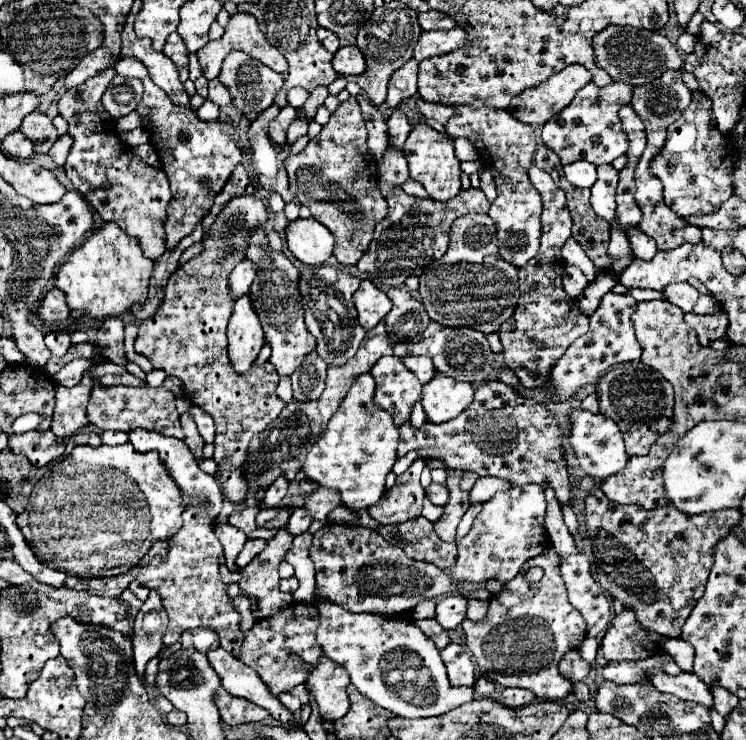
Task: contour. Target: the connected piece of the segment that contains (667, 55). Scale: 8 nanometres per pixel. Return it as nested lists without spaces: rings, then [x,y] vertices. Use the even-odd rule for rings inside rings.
[[[610,25],[602,33],[596,33],[592,45],[596,53],[594,55],[596,65],[604,69],[612,77],[612,81],[624,81],[630,85],[648,85],[648,81],[654,81],[656,77],[660,77],[660,73],[668,69],[678,71],[682,67],[682,59],[676,47],[658,31]]]

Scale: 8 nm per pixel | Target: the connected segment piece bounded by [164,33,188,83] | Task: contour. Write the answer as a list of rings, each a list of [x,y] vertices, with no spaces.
[[[170,33],[166,47],[164,47],[164,55],[170,57],[172,63],[178,67],[180,81],[182,83],[188,81],[188,51],[186,51],[186,45],[178,33]]]

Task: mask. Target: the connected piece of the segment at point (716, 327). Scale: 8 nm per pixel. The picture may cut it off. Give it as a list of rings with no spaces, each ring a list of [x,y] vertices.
[[[718,311],[718,313],[712,313],[712,315],[688,313],[688,315],[684,315],[684,321],[696,331],[698,343],[702,347],[708,347],[712,341],[720,339],[726,333],[726,327],[728,327],[728,315],[724,311]]]

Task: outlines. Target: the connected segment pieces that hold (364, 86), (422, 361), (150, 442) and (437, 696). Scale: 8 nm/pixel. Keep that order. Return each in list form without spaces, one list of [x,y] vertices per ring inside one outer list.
[[[392,1],[386,7],[374,9],[374,13],[366,21],[366,25],[356,35],[356,45],[360,47],[360,51],[364,53],[364,57],[368,61],[366,73],[358,76],[338,77],[328,85],[330,95],[338,95],[346,87],[346,83],[353,81],[360,87],[360,91],[364,91],[368,95],[368,99],[374,105],[382,105],[386,101],[388,79],[392,77],[392,73],[398,67],[402,67],[408,59],[412,59],[412,53],[414,53],[414,47],[416,47],[416,41],[418,41],[420,33],[422,33],[422,29],[420,29],[420,23],[418,23],[418,15],[412,13],[412,9],[392,7]]]
[[[404,357],[402,361],[408,365],[408,369],[412,369],[412,373],[420,379],[422,385],[428,383],[434,377],[434,373],[436,373],[434,363],[428,357]]]
[[[132,429],[128,433],[128,441],[138,453],[146,451],[158,451],[164,463],[168,465],[168,471],[172,473],[174,481],[180,485],[184,493],[184,505],[186,511],[182,513],[184,525],[176,537],[172,537],[172,549],[168,551],[168,557],[160,561],[150,561],[140,569],[138,581],[146,585],[148,589],[156,589],[162,595],[164,609],[168,613],[168,629],[164,633],[164,645],[174,645],[180,635],[188,629],[196,627],[210,627],[220,635],[222,647],[240,659],[240,645],[244,641],[244,633],[240,629],[240,613],[232,605],[232,597],[228,595],[228,585],[218,575],[218,557],[222,555],[222,545],[218,537],[214,535],[212,521],[222,509],[222,493],[214,477],[206,475],[194,461],[192,451],[188,445],[180,439],[160,435],[156,431],[148,429]]]
[[[336,603],[318,605],[318,611],[318,643],[322,645],[324,655],[340,663],[350,673],[350,681],[354,683],[354,687],[376,705],[402,717],[436,717],[474,699],[472,687],[452,687],[448,683],[440,651],[436,649],[436,645],[432,645],[432,641],[428,641],[428,637],[424,637],[424,633],[420,633],[420,629],[416,629],[412,619],[392,619],[372,613],[350,613]]]

